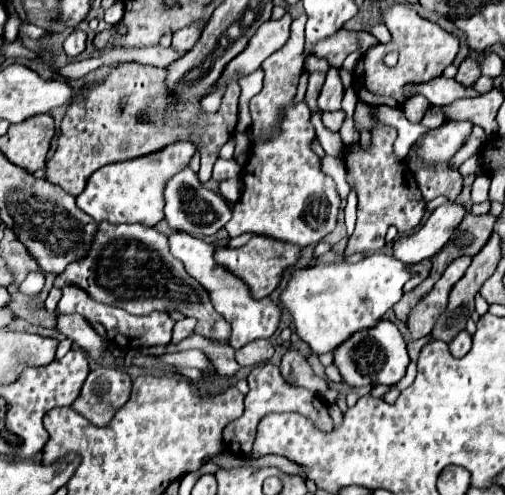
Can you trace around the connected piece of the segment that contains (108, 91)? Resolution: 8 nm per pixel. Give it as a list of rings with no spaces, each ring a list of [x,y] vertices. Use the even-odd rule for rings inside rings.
[[[123,63],[105,81],[91,85],[89,91],[81,91],[69,105],[61,123],[57,151],[45,165],[47,179],[63,187],[67,193],[79,195],[85,189],[91,173],[95,173],[99,167],[159,151],[159,147],[165,147],[167,143],[181,137],[195,139],[197,149],[201,151],[199,181],[207,183],[211,179],[213,163],[219,159],[221,147],[233,137],[233,129],[237,125],[239,83],[235,81],[227,85],[221,107],[215,115],[199,115],[193,111],[193,103],[177,111],[177,105],[169,99],[163,81],[165,71],[159,67]],[[123,97],[127,103],[123,109],[119,109],[117,103]]]

